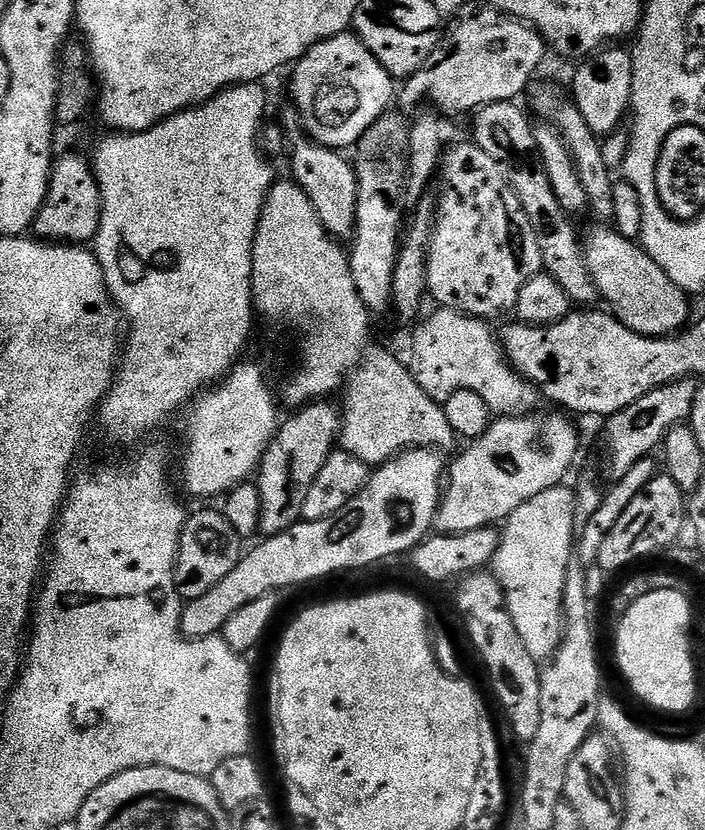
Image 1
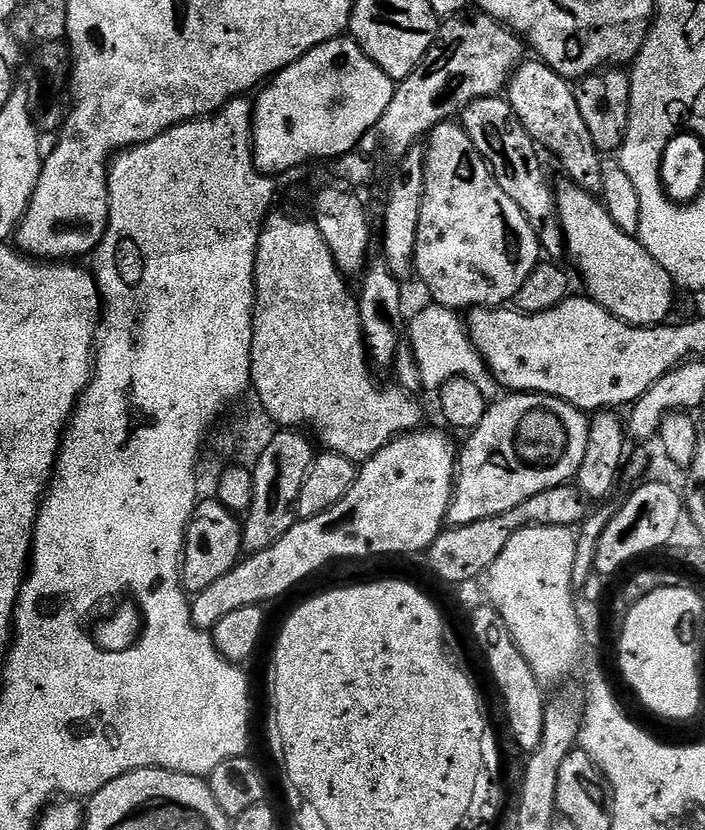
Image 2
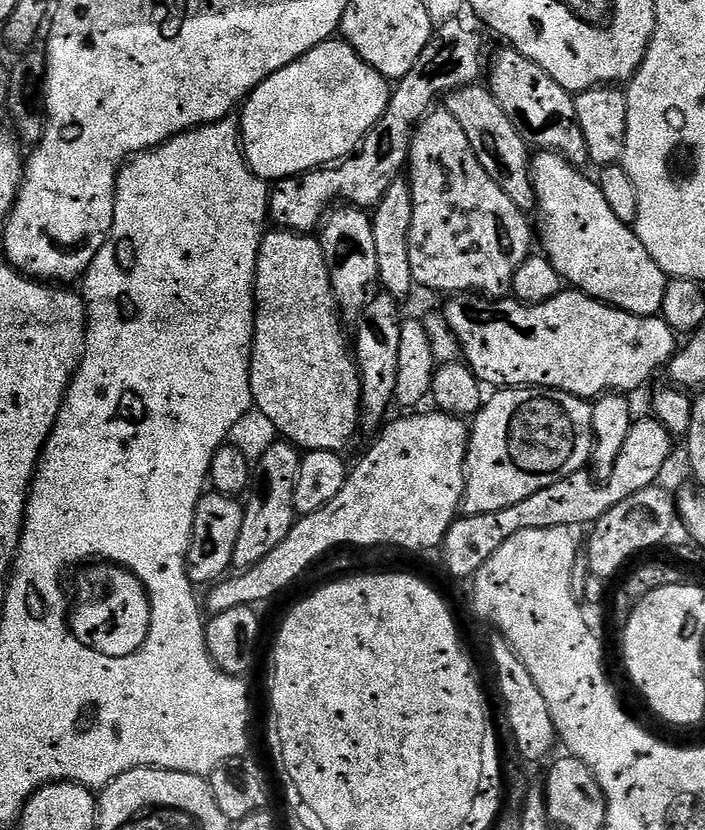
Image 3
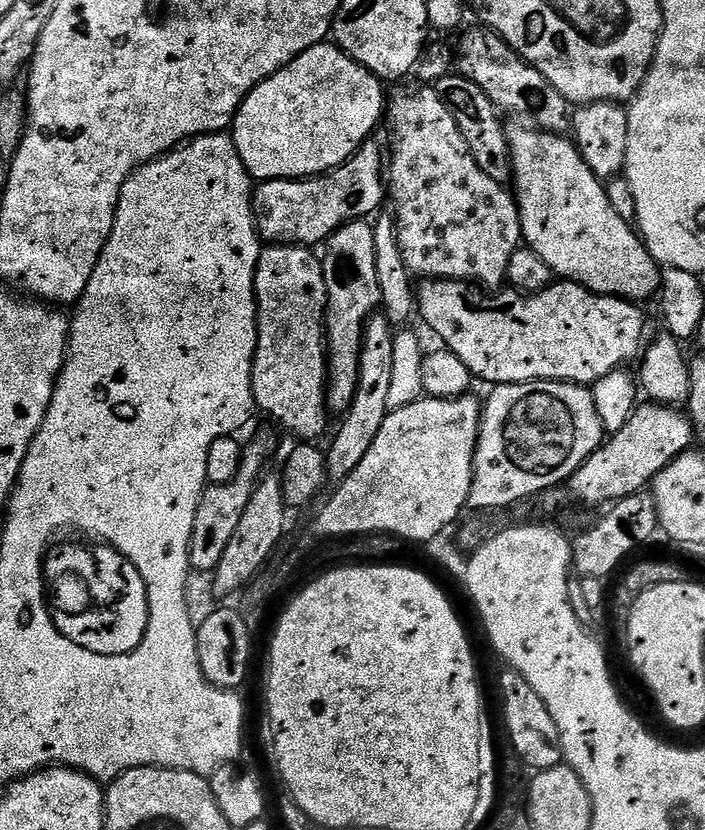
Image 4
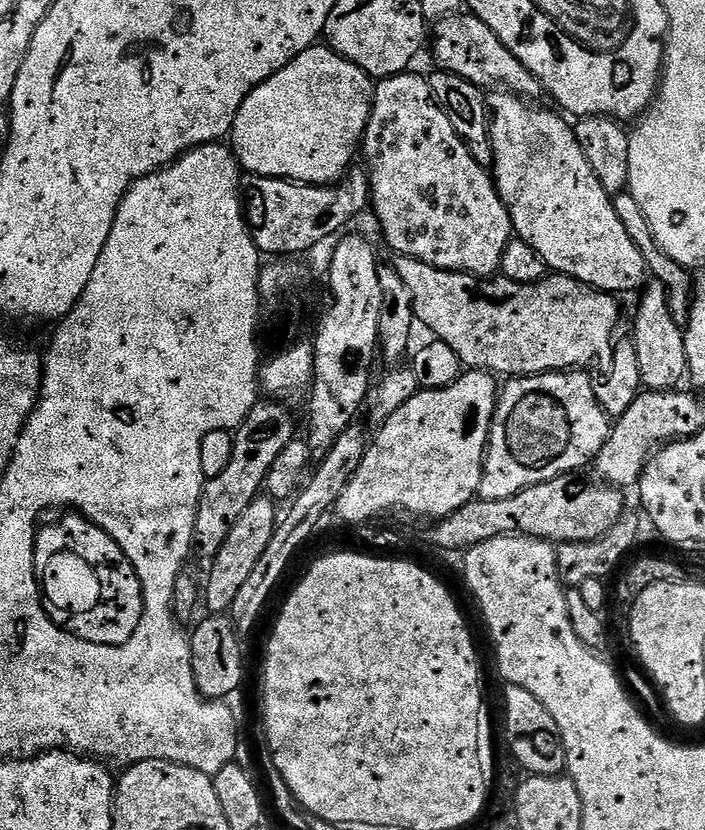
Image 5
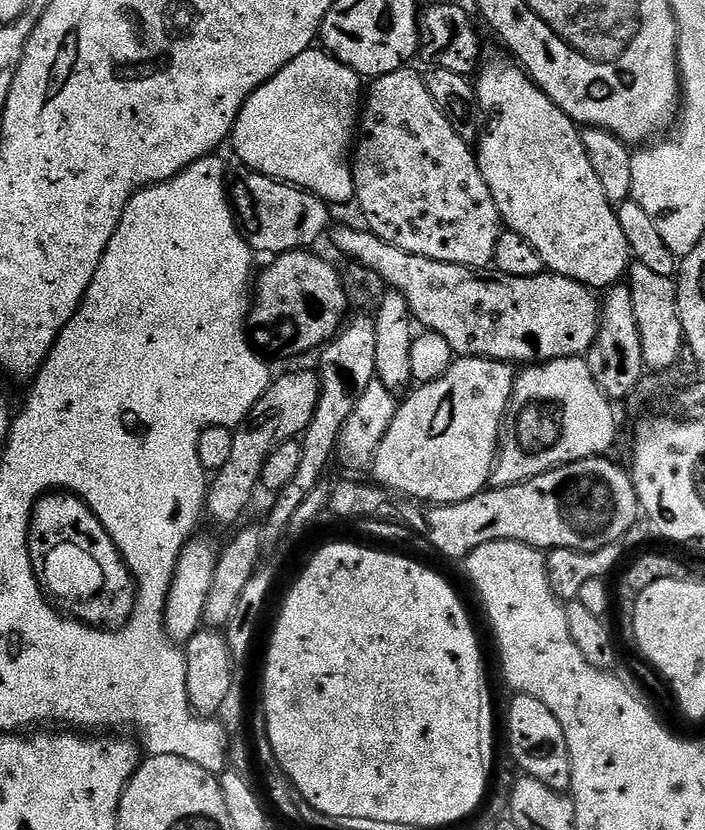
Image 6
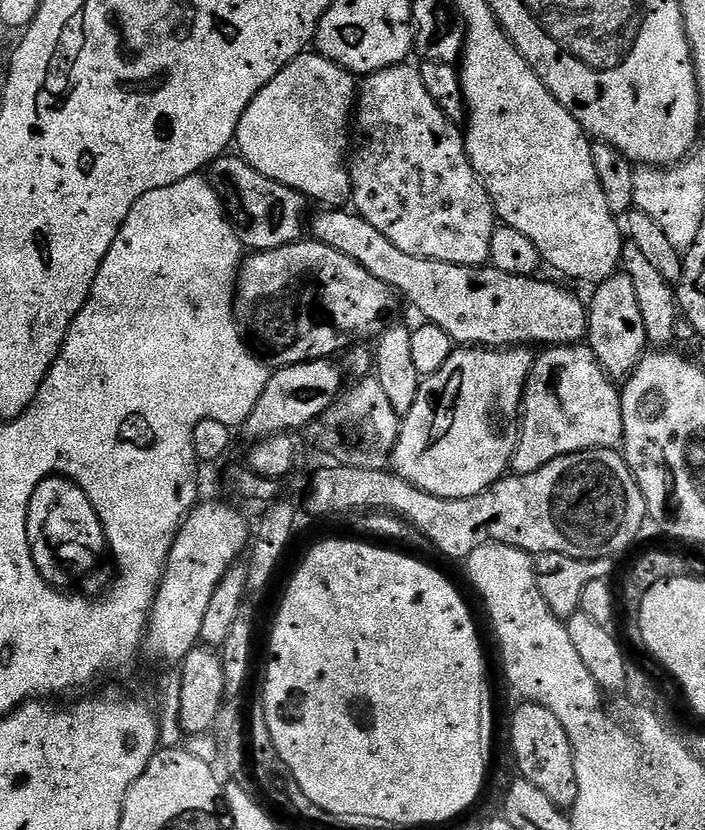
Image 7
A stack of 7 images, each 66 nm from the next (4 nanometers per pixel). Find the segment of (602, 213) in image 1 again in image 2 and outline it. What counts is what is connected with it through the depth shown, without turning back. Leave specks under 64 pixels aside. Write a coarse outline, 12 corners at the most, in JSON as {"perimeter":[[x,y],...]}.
{"perimeter":[[543,60],[508,79],[506,99],[571,183],[602,193],[605,157],[576,89]]}

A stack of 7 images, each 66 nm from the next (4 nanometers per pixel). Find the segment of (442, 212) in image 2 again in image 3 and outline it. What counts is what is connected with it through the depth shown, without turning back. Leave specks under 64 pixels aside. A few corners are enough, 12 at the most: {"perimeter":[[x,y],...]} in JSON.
{"perimeter":[[447,110],[412,135],[421,289],[507,297],[534,228]]}

